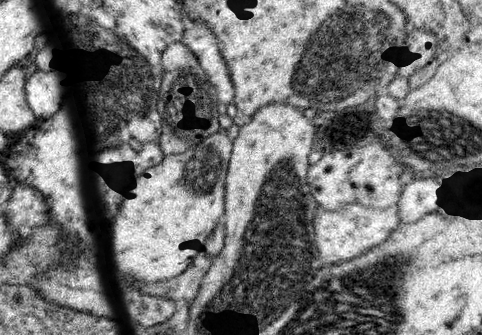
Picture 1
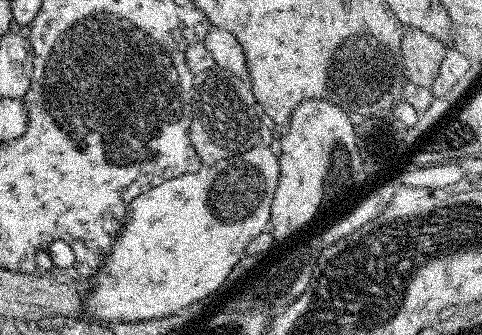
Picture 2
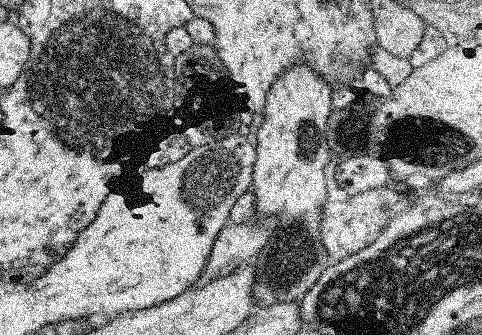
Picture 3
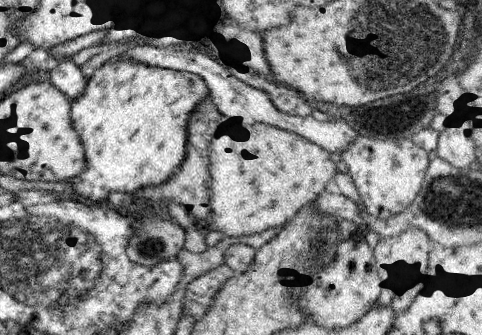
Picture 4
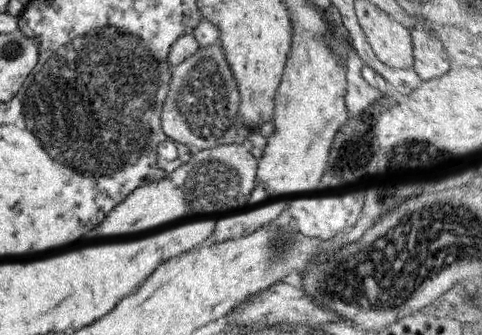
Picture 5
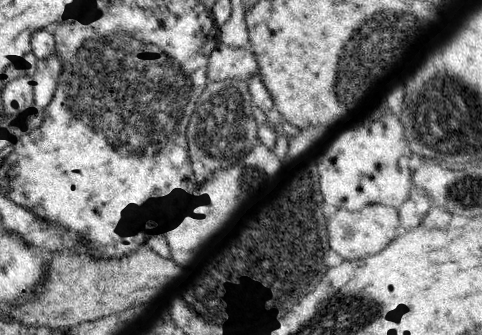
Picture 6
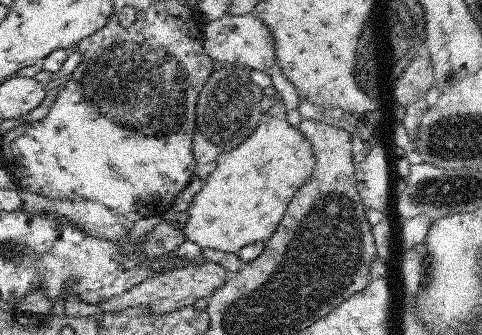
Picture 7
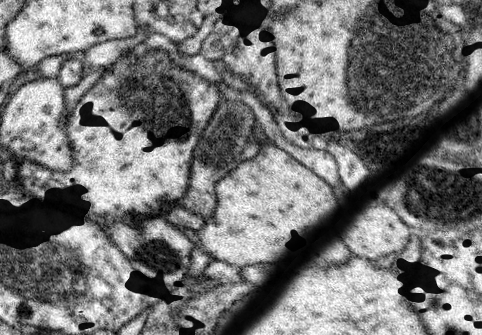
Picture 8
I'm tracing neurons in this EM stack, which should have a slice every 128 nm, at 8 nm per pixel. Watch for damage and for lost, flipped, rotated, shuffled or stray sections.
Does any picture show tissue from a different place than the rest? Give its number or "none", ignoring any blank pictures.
none

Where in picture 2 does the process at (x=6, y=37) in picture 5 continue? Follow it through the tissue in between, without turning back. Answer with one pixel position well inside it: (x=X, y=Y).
(x=13, y=59)

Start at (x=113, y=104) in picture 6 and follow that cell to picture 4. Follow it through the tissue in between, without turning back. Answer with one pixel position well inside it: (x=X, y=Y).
(x=134, y=119)

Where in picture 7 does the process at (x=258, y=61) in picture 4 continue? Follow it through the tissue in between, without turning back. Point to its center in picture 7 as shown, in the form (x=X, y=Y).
(x=243, y=40)

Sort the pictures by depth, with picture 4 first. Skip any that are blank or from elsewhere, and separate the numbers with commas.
4, 8, 7, 6, 1, 2, 3, 5

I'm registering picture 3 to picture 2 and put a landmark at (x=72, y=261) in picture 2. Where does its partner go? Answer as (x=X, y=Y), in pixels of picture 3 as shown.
(x=63, y=254)

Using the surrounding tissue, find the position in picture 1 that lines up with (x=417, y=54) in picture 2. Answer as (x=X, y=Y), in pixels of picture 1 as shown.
(x=401, y=35)

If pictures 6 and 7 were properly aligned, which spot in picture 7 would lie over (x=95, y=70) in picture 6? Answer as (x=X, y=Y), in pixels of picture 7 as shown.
(x=95, y=65)

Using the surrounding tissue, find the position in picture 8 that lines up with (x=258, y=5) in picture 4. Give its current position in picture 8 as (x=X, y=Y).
(x=280, y=10)

